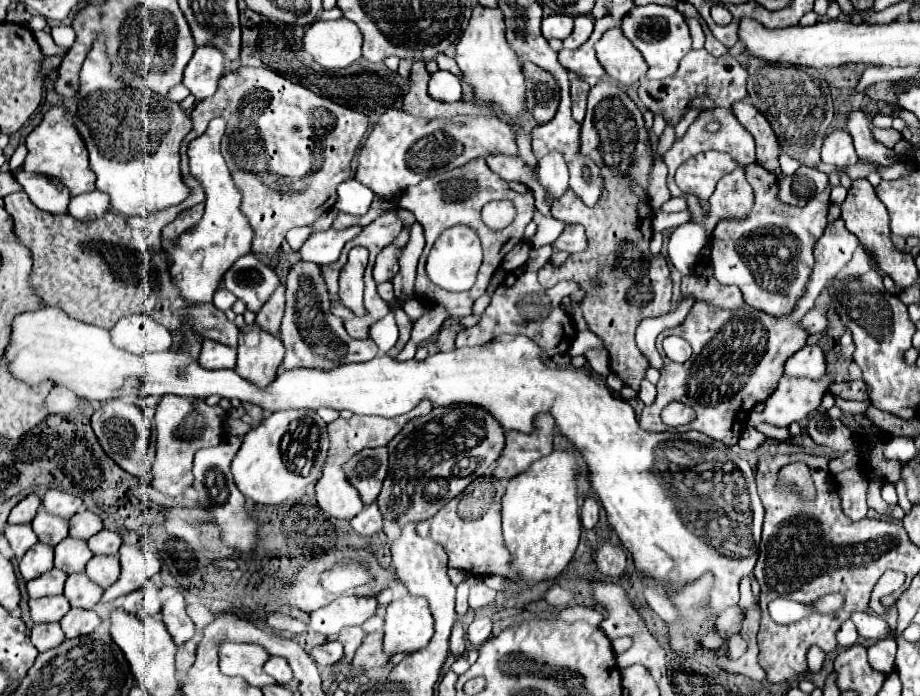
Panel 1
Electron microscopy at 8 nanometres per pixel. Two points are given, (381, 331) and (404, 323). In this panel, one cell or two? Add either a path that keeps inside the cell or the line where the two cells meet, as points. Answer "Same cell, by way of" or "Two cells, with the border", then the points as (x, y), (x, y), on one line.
Two cells, with the border (387, 355), (387, 353), (396, 345), (396, 342), (399, 338), (399, 328), (395, 321), (394, 308)

